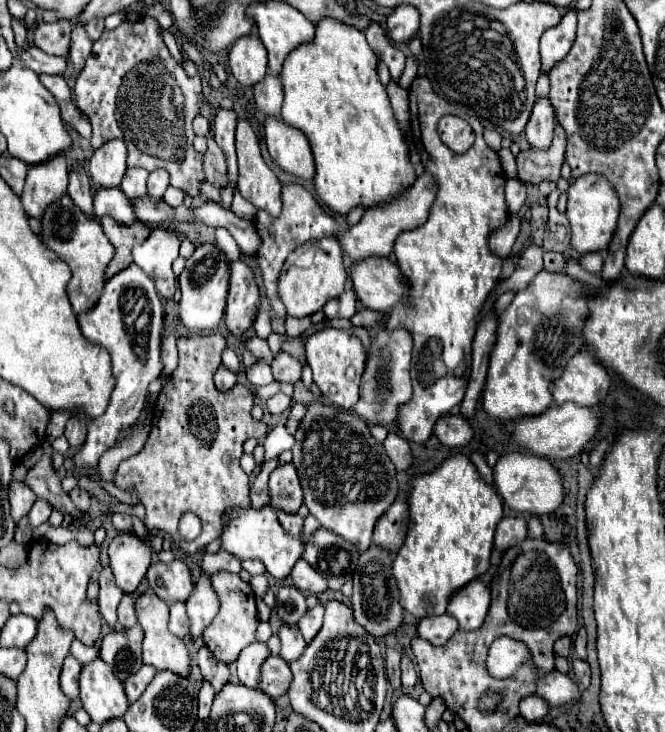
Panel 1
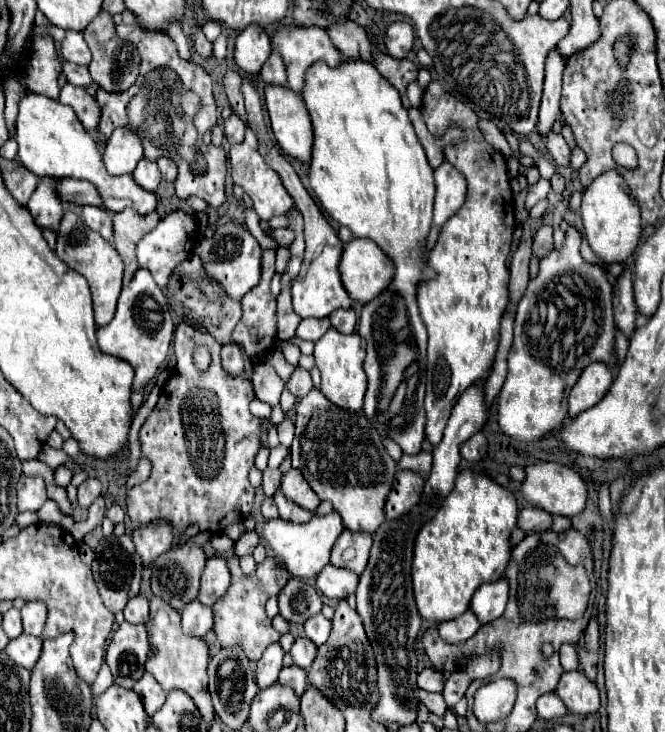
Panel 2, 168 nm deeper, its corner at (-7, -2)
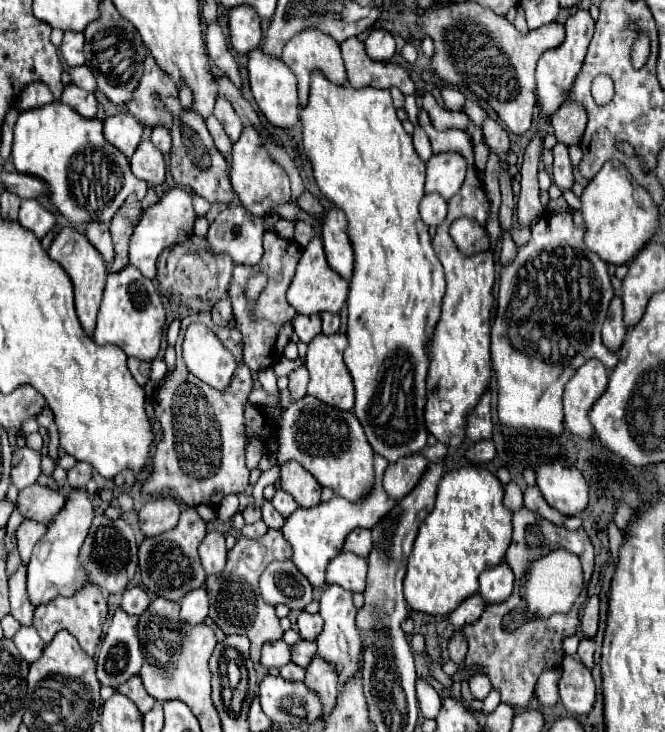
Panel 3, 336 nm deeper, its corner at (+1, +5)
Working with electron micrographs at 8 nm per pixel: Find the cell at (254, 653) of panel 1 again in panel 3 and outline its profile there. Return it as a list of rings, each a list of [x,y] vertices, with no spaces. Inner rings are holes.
[[[272,641],[262,645],[262,655],[260,663],[270,669],[270,667],[282,667],[290,661],[290,647],[284,641]]]

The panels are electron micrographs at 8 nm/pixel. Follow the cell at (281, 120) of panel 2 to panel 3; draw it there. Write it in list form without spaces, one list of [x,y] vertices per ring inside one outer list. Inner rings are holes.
[[[254,49],[252,53],[248,53],[248,57],[250,57],[248,79],[250,79],[252,95],[254,95],[260,111],[264,113],[268,123],[278,129],[294,127],[298,123],[298,107],[300,107],[298,93],[296,93],[296,77],[292,75],[292,71],[286,65],[282,65],[280,59],[268,57],[260,49]]]

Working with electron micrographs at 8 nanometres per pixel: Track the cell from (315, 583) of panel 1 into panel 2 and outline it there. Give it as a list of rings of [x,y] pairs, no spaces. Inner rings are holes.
[[[326,566],[320,576],[316,578],[316,588],[322,596],[342,600],[356,592],[358,588],[358,576],[348,568],[336,568]]]

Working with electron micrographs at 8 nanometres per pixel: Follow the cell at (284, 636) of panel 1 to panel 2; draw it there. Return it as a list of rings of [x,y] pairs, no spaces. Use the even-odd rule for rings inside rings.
[[[296,638],[294,646],[290,650],[290,656],[292,656],[292,660],[294,660],[296,666],[308,670],[312,666],[314,658],[316,658],[316,650],[318,648],[316,648],[316,644],[312,640],[308,640],[308,638]]]

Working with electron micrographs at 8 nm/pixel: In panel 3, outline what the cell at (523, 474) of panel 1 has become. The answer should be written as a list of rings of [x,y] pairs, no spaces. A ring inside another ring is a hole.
[[[542,465],[536,471],[536,485],[546,503],[562,515],[578,515],[588,505],[586,479],[574,465]]]

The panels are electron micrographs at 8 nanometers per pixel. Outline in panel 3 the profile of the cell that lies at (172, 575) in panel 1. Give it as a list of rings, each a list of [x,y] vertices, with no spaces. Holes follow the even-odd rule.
[[[184,509],[178,525],[172,531],[166,531],[158,537],[148,537],[138,547],[140,573],[144,587],[168,601],[180,601],[188,591],[198,589],[206,581],[206,573],[200,565],[198,545],[206,537],[206,523],[196,515],[194,509]]]

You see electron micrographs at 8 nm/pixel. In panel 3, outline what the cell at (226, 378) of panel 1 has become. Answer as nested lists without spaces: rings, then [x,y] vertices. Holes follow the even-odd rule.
[[[224,297],[220,299],[214,309],[212,309],[212,321],[216,325],[230,325],[232,323],[232,305],[230,305],[230,299]]]

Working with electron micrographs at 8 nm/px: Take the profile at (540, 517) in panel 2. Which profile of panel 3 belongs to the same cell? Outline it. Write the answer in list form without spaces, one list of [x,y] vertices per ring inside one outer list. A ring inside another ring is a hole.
[[[528,487],[528,489],[524,491],[524,507],[530,509],[530,511],[534,511],[534,513],[538,513],[540,517],[552,521],[554,525],[562,525],[562,521],[564,521],[564,515],[558,513],[556,509],[552,509],[552,507],[544,501],[542,493],[538,491],[538,487]]]

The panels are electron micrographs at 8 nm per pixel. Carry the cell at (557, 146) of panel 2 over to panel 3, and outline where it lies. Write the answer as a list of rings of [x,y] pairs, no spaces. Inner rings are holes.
[[[556,143],[552,153],[554,153],[552,179],[560,189],[570,189],[574,179],[572,179],[572,163],[568,159],[568,147],[564,143]]]

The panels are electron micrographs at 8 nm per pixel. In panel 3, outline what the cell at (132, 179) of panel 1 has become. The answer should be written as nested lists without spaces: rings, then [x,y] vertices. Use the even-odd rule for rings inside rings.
[[[150,139],[140,141],[136,153],[130,159],[132,173],[138,179],[144,179],[148,185],[160,185],[166,175],[166,161],[162,153],[150,143]]]

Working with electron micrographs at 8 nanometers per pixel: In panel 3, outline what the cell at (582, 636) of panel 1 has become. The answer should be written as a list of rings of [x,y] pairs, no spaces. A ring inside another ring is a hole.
[[[596,595],[588,599],[582,619],[580,619],[580,627],[582,627],[584,637],[592,639],[596,635],[596,629],[598,629],[598,597]]]

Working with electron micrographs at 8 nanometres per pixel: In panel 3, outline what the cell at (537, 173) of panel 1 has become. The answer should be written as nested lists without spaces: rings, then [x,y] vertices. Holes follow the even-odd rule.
[[[564,103],[554,115],[552,115],[552,127],[558,141],[564,145],[580,143],[582,133],[586,129],[586,111],[578,103]]]

